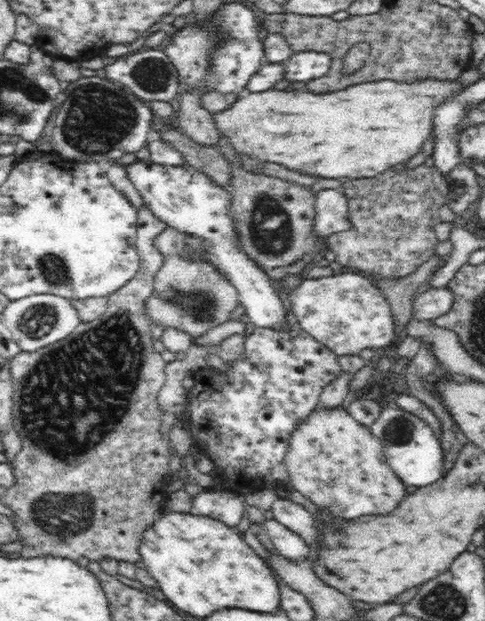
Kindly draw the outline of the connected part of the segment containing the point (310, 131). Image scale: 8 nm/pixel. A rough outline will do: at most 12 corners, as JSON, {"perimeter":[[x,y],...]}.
{"perimeter":[[468,85],[244,92],[235,151],[327,179],[403,164]]}

